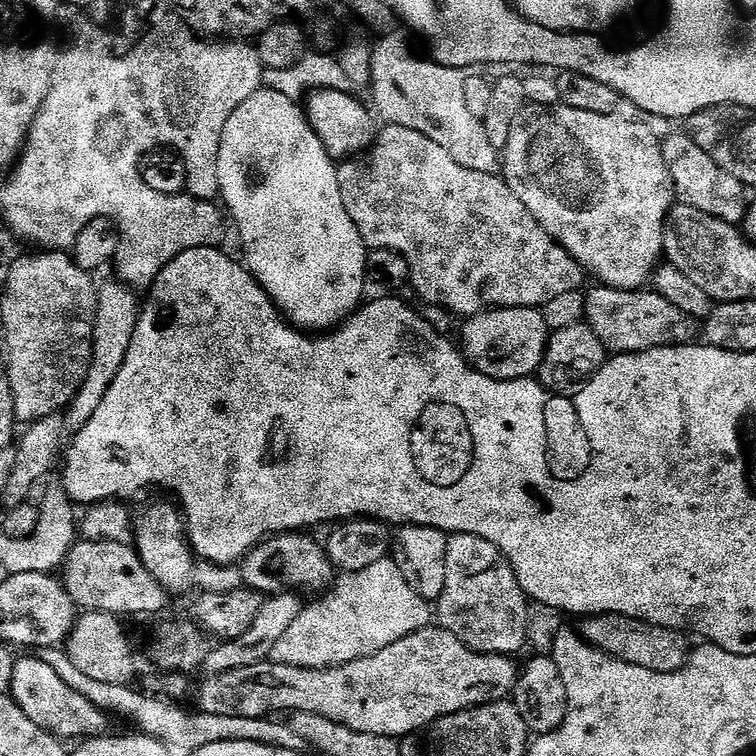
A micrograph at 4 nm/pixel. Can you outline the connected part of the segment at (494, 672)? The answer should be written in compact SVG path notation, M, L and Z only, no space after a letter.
M429 626L417 632L411 632L406 638L402 638L398 642L394 642L390 646L386 646L382 650L370 654L366 658L358 658L354 662L343 664L341 668L298 668L275 662L265 662L252 666L244 666L242 669L230 670L220 675L209 675L207 678L204 678L204 681L200 684L200 689L196 692L197 705L195 707L206 714L226 714L226 718L272 718L280 714L276 712L285 712L285 714L305 712L306 714L318 714L322 718L330 718L330 722L338 722L342 726L350 726L350 730L358 730L362 734L370 734L371 736L381 738L387 738L387 736L408 738L416 734L412 732L418 731L419 728L427 729L435 720L440 720L444 716L465 712L483 704L493 704L499 700L509 699L515 693L516 685L519 684L522 675L521 669L518 667L518 664L516 668L514 661L516 660L511 655L497 656L494 653L475 652L470 646L456 638L454 634L448 633L446 629L439 626Z

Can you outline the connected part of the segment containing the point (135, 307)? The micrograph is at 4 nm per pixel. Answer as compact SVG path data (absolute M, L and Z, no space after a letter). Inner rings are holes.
M100 284L96 294L96 313L92 323L92 361L86 374L86 382L78 390L72 403L66 409L64 427L69 433L81 432L94 418L98 406L106 399L106 390L118 378L118 370L122 370L122 362L126 362L126 350L130 350L130 342L134 342L136 317L139 316L141 305L136 304L136 296L124 284Z

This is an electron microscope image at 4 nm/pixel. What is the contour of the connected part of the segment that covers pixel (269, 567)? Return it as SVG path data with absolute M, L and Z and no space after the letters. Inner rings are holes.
M281 534L278 536L269 536L267 540L263 540L258 547L253 548L252 551L247 552L243 560L239 561L238 564L238 576L242 581L243 587L251 588L253 592L259 592L261 597L267 598L270 596L281 596L286 592L294 592L297 594L305 594L304 592L320 592L316 594L324 594L331 589L334 581L337 579L338 572L333 567L331 561L325 555L325 545L320 540L316 541L312 534Z

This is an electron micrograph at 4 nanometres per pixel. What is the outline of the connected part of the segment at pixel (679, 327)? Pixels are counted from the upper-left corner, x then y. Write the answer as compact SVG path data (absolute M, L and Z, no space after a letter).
M603 286L589 287L582 300L583 319L598 334L602 346L609 353L621 356L645 352L655 348L673 348L679 344L690 344L697 339L697 321L678 310L653 290L627 292Z

